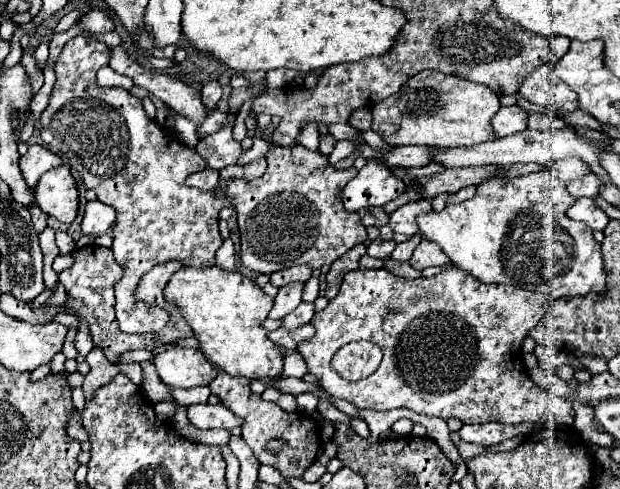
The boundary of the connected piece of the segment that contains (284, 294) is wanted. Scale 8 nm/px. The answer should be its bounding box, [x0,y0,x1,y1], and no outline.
[269,283,303,319]

